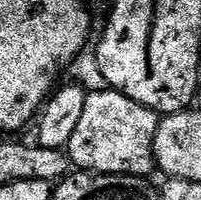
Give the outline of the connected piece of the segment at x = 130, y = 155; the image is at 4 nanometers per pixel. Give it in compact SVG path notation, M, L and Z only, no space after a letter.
M107 89L100 92L92 92L87 94L86 100L84 101L84 113L80 113L80 121L76 121L76 129L72 132L72 137L68 144L68 156L71 164L78 171L89 171L96 175L137 175L139 177L149 176L149 171L155 170L156 164L154 161L154 138L156 137L156 129L160 122L160 116L158 112L148 109L144 105L140 105L136 101L132 101L124 93L115 91L113 89Z

